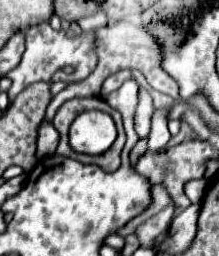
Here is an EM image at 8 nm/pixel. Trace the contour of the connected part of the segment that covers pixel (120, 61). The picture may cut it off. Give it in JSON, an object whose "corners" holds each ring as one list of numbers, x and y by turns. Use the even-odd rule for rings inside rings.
{"corners":[[125,20,121,22,115,22,115,24,107,24,103,28,95,28,93,30,93,36,95,36,95,48,97,48,97,56,99,56,99,64,95,68,95,72,91,72,85,80,81,82,73,82,69,84,63,92,59,92,51,104,47,106,45,120,51,122,55,112,59,110,59,106,69,100,69,98,75,98,75,96,99,96,101,92,101,84,107,76,119,72,119,70,139,70,147,82,151,84,151,88,159,90,159,92,165,92,169,96,177,96,177,88,173,84,167,86,167,74,161,70,159,62,161,62,161,50,157,46,157,42,145,34,143,28,135,28,135,26,129,26],[169,88,169,90,167,90]]}

